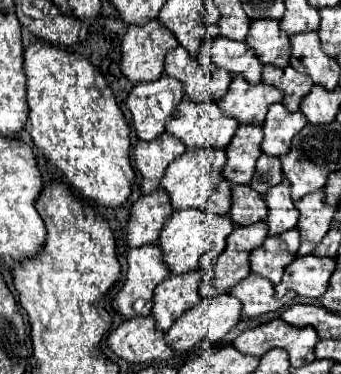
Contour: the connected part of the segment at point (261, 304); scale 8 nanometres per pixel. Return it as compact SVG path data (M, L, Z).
M257 275L245 277L229 293L241 301L243 305L241 317L253 319L253 317L277 311L281 307L279 299L273 297L273 285L269 283L269 279L261 279Z

